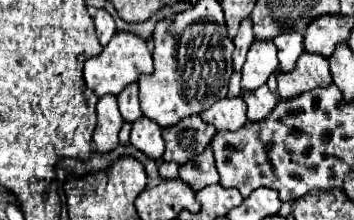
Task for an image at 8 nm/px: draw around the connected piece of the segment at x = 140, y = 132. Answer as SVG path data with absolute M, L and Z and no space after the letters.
M142 116L140 120L136 120L136 122L132 124L130 142L132 142L138 150L146 152L150 158L160 160L160 158L162 158L162 148L164 148L160 130L162 130L162 128L160 128L154 120Z

